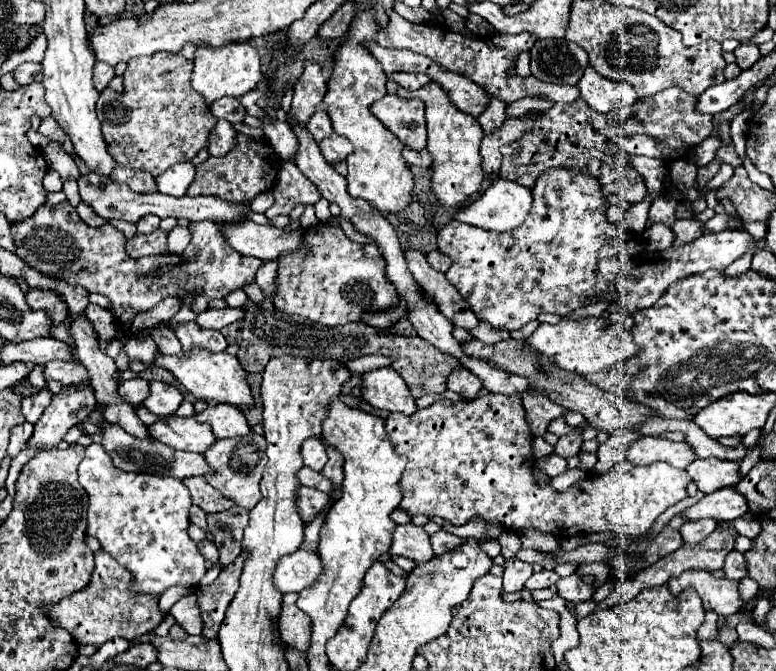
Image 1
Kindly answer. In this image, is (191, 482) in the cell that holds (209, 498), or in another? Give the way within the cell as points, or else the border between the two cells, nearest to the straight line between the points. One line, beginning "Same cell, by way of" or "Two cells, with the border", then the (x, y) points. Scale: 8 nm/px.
Same cell, by way of (202, 490)

